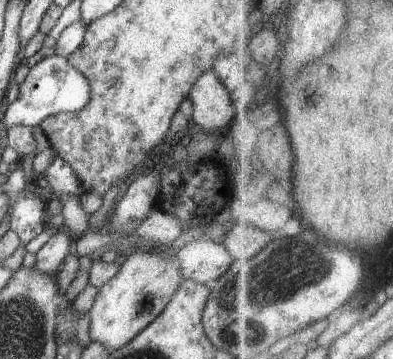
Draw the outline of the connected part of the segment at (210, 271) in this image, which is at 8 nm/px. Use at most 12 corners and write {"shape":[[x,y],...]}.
{"shape":[[218,235],[175,254],[184,279],[212,286],[235,261]]}

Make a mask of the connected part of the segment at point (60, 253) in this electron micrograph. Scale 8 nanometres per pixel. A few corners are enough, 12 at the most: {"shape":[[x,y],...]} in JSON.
{"shape":[[66,229],[38,250],[33,270],[54,276],[69,245]]}

